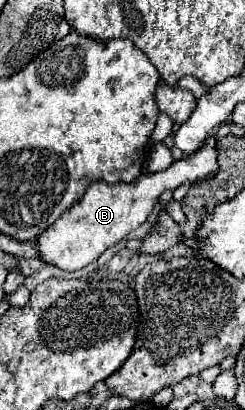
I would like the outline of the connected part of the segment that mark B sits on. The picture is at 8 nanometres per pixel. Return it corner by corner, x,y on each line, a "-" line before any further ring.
201,146
195,154
189,158
173,162
167,170
153,172
153,174
141,174
135,178
135,182
117,182
117,184
107,184
107,182
93,182
81,202
71,206
57,222
55,226
47,228
39,238
37,238
37,250
39,258
59,266
67,272
75,272
79,268
85,268
87,264
95,262
103,250
111,248
129,232
133,232
137,226
141,226
151,210
157,204
157,198
165,190
175,190
181,184
193,184
199,180
205,180
209,174
217,174
217,148
211,146

